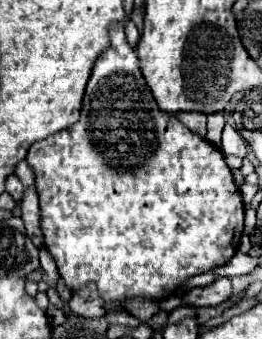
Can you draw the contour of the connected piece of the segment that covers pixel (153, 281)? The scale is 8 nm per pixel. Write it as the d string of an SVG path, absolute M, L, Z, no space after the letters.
M122 23L110 25L110 47L98 55L98 61L92 67L92 75L86 85L82 107L84 109L80 113L80 119L74 125L50 135L42 141L36 141L30 147L28 157L26 157L28 165L34 169L34 175L36 175L36 189L40 195L42 233L44 233L46 249L54 255L58 271L60 271L62 279L66 281L68 289L76 291L88 283L98 283L98 291L100 291L100 297L106 301L106 309L112 309L112 307L124 305L124 301L132 299L132 297L154 297L156 301L166 299L186 279L228 263L232 259L232 255L236 253L236 245L240 243L242 227L244 227L244 203L242 203L242 195L234 183L232 171L226 165L224 155L212 143L208 143L200 135L192 133L186 125L182 125L178 121L178 117L162 113L158 109L148 85L144 83L142 73L140 73L138 55L126 41Z

